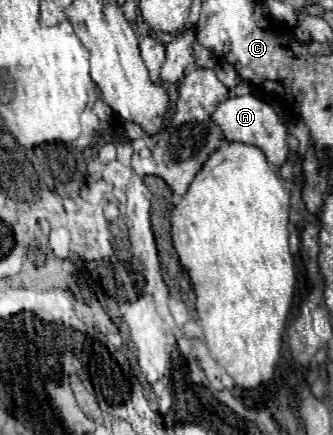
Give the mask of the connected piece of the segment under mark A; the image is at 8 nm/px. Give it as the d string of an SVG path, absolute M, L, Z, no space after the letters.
M244 95L244 97L230 97L228 101L220 103L216 113L212 115L216 125L220 125L220 129L224 131L226 141L240 141L246 145L254 145L258 149L264 151L266 159L270 165L280 167L286 163L290 149L288 149L288 131L284 121L278 117L278 113L274 111L274 107L254 95Z

